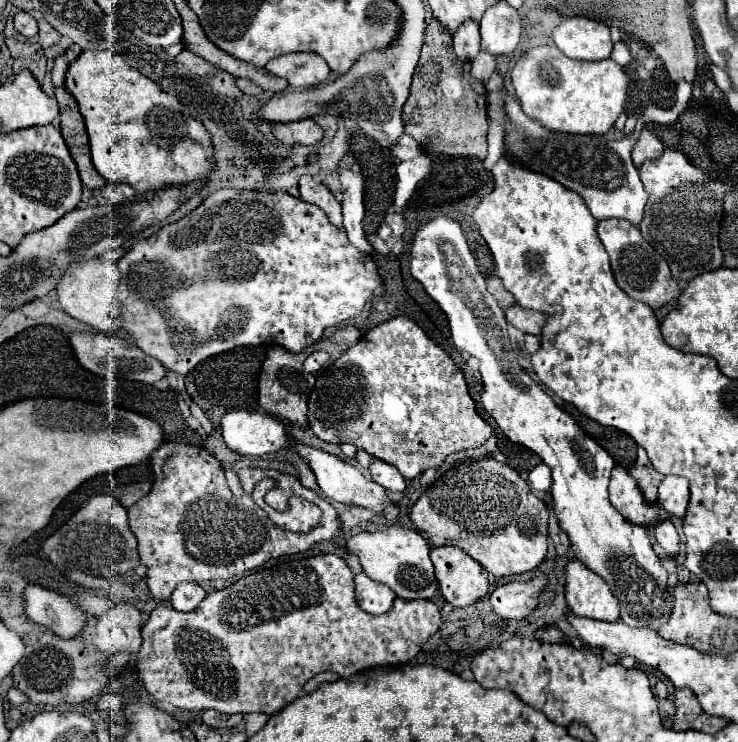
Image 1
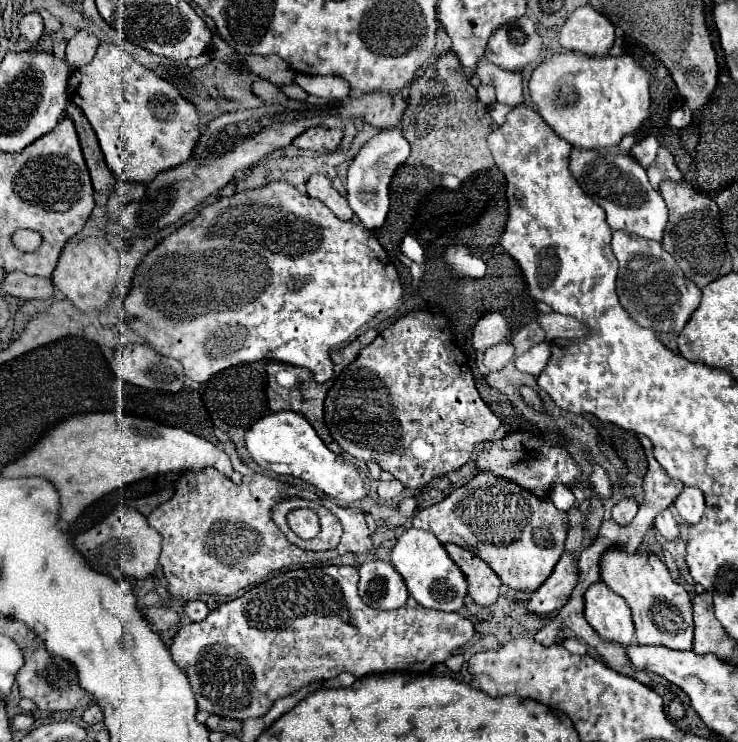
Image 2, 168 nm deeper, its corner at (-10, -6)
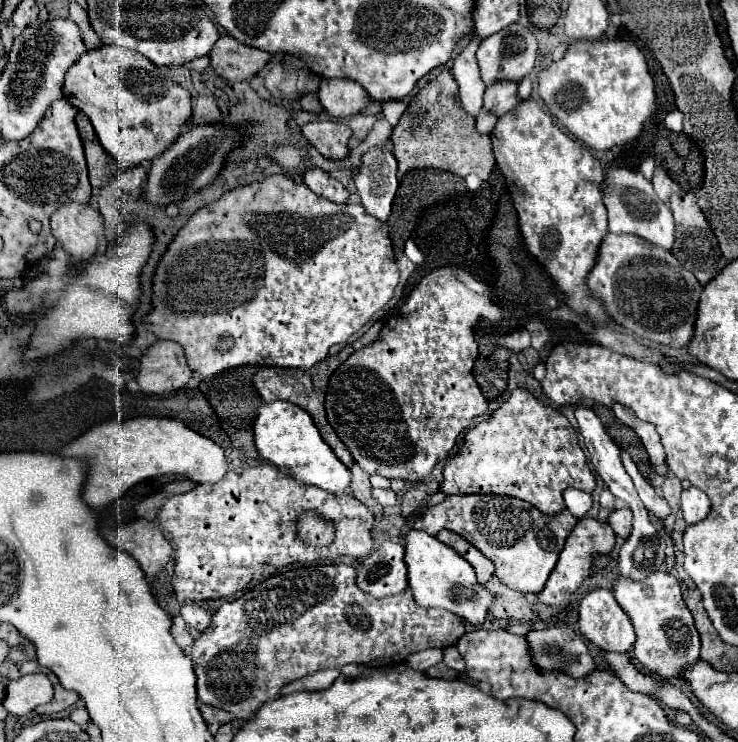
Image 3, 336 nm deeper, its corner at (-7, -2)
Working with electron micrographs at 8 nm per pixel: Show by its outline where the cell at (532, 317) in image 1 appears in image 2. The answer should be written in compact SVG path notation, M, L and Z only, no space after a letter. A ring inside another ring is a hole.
M554 311L538 313L538 325L544 329L548 343L554 339L572 339L572 337L582 337L588 333L588 329L580 321Z

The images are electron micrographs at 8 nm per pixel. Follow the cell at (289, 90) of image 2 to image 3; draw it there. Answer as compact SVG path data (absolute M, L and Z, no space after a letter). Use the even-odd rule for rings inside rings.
M315 93L303 95L303 97L301 97L301 107L303 107L305 111L309 111L309 113L321 113L321 111L323 111L323 107L321 107L321 103L319 103L319 97L317 97Z

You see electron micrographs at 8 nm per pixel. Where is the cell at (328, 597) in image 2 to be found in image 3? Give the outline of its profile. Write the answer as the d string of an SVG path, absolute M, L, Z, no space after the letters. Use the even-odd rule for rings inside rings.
M317 565L279 573L249 589L243 597L223 603L213 615L209 629L195 641L189 657L197 673L199 701L249 721L263 703L277 699L281 687L295 679L321 669L341 669L347 663L391 667L405 661L411 653L431 647L451 647L463 633L465 623L461 617L445 609L419 607L409 589L399 595L375 599L357 587L351 565Z

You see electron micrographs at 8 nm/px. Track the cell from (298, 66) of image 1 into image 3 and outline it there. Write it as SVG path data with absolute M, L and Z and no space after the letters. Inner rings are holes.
M321 79L319 101L333 117L351 117L361 113L373 99L355 81L349 79Z

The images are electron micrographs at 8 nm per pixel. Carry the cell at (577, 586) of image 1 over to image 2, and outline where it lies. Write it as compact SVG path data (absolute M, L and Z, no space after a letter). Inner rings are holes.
M602 581L592 583L584 593L584 615L602 639L620 645L634 643L634 623L628 603Z

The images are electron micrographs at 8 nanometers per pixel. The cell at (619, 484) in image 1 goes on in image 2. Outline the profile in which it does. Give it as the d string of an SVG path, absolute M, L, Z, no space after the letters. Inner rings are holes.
M626 495L622 501L618 501L618 503L614 505L614 509L612 509L612 517L614 517L616 523L620 523L620 525L628 525L628 523L634 519L636 511L638 511L638 503L636 503L634 495Z

